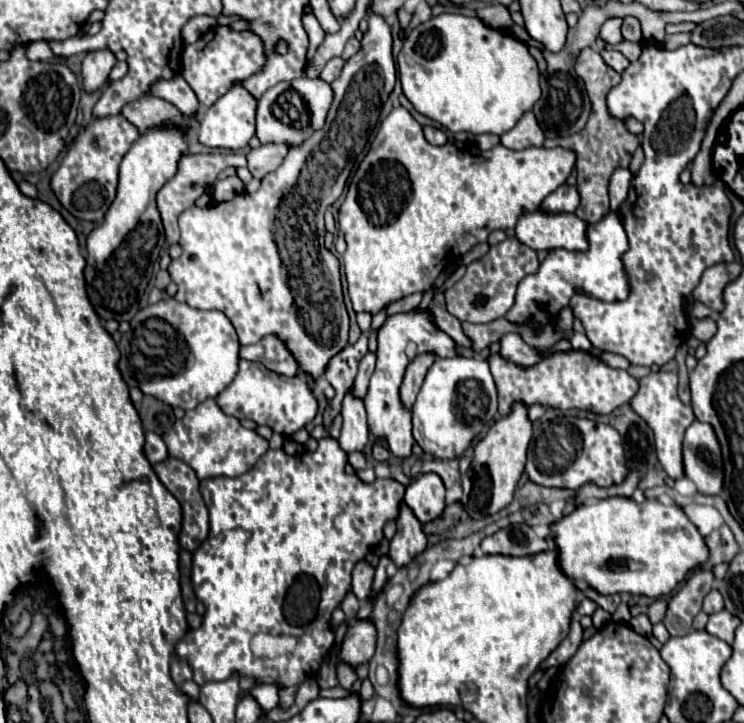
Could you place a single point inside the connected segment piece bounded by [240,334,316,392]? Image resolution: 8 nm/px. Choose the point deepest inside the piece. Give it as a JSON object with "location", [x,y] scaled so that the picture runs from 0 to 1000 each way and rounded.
{"location":[364,485]}

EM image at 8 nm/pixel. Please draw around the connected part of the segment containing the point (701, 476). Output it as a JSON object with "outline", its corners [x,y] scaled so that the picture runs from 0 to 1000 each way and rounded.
{"outline":[[[933,581],[919,600],[919,653],[938,672],[941,683],[962,686],[970,680],[970,617],[960,592],[949,584]]]}

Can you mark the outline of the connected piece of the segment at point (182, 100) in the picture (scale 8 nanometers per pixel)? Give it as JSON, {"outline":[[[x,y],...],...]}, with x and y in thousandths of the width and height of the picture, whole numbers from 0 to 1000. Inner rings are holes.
{"outline":[[[237,102],[228,111],[220,111],[220,108],[210,111],[202,119],[202,130],[234,144],[245,158],[258,158],[258,152],[269,152],[269,141],[261,124],[253,119],[253,113],[242,102]]]}

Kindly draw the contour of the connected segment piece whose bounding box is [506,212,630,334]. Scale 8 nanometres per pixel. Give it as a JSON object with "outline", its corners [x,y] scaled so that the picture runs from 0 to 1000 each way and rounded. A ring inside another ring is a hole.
{"outline":[[[817,293],[806,307],[790,310],[788,315],[790,346],[766,349],[758,343],[739,346],[723,376],[710,379],[694,404],[694,420],[680,434],[688,448],[707,448],[720,462],[731,448],[747,448],[755,426],[763,426],[772,407],[788,407],[809,418],[841,415],[847,407],[847,385],[836,365],[836,351],[844,349],[844,326],[839,321],[836,304],[828,293]]]}

